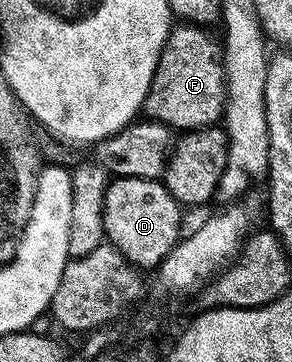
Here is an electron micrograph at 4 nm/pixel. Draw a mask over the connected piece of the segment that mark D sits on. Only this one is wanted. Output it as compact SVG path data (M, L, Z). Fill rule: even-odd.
M129 178L112 179L103 203L103 232L126 260L140 271L156 269L175 248L180 239L184 209L159 180Z

